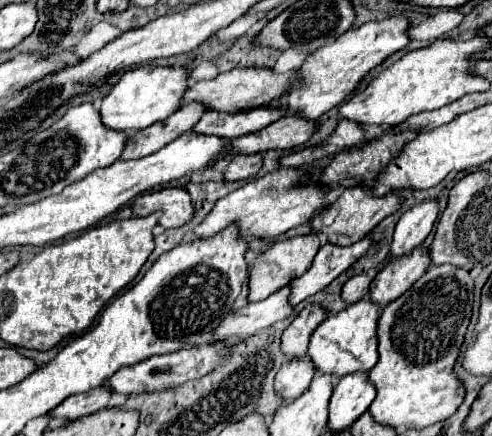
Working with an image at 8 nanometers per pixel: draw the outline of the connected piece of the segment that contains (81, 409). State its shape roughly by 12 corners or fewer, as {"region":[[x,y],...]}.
{"region":[[107,385],[67,397],[51,417],[79,419],[109,405]]}

